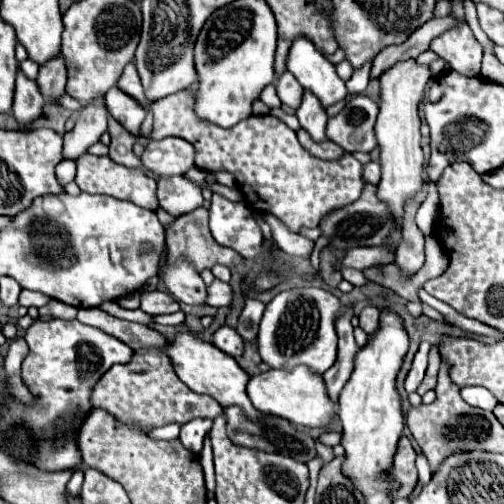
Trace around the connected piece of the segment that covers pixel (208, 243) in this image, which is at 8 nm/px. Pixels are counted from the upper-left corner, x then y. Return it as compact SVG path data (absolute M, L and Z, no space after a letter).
M197 208L195 212L189 212L189 216L173 220L169 224L169 240L165 240L165 246L171 260L177 260L177 256L189 256L199 272L213 268L215 264L231 266L243 260L233 250L221 248L213 240L205 208Z

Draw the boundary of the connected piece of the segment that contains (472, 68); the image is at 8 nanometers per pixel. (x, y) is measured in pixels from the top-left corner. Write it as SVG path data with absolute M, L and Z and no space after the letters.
M459 24L445 32L445 36L433 40L431 50L447 60L451 68L463 76L479 76L481 74L481 58L483 48L475 40L471 28L467 24Z

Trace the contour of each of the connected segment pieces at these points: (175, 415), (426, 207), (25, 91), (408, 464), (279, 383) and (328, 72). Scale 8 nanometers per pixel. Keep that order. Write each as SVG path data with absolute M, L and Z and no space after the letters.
M141 348L141 350L135 350L133 358L127 364L117 364L111 370L107 370L105 376L99 380L97 388L93 390L91 400L93 400L95 408L107 410L119 422L139 424L145 430L153 430L157 426L165 426L165 424L171 424L171 422L187 424L193 418L215 418L223 410L221 404L217 400L213 400L211 396L201 396L201 394L185 388L185 384L181 380L177 380L177 374L173 372L173 366L169 364L169 358L159 348Z
M429 182L429 196L417 212L417 226L423 234L431 234L431 230L433 230L433 216L435 216L437 204L439 204L439 196L437 196L435 182Z
M21 68L17 70L15 80L15 96L13 96L13 116L21 124L29 124L41 114L41 108L45 106L45 98L39 92L39 86L35 80L29 80Z
M403 436L399 440L397 456L393 460L393 472L391 476L401 484L397 492L393 492L393 498L407 498L417 486L417 468L415 468L415 450L411 442Z
M297 366L293 372L269 370L249 378L247 394L253 406L269 416L285 418L295 426L327 426L335 416L335 404L325 396L323 378L309 372L309 368Z
M297 36L287 54L287 70L311 90L327 108L347 96L345 82L337 76L335 66L305 36Z

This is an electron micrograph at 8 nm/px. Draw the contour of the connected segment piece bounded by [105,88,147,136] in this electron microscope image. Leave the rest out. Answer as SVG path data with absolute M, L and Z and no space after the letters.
M111 88L105 94L105 104L109 114L133 136L139 136L139 128L145 120L147 110L137 104L131 96L125 96L125 92L121 92L119 88Z

